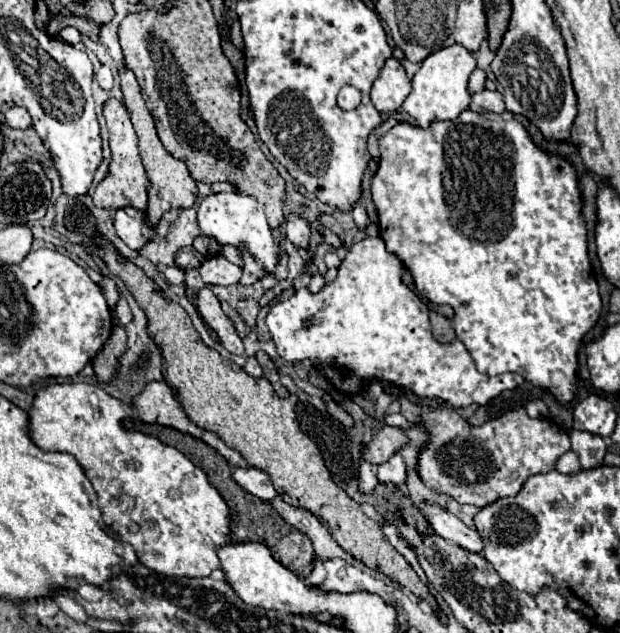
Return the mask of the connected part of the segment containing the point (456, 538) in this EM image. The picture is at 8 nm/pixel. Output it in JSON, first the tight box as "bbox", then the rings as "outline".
{"bbox":[422,501,484,553],"outline":[[[422,501],[422,511],[424,515],[428,517],[428,523],[430,527],[444,539],[448,539],[450,543],[456,543],[472,553],[480,553],[484,549],[484,543],[482,543],[482,537],[466,527],[454,513],[450,513],[448,509],[442,509],[438,507],[436,503],[432,501]]]}

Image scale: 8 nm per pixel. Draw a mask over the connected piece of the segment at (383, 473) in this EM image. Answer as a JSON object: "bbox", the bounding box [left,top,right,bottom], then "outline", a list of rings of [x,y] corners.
{"bbox":[378,453,406,485],"outline":[[[394,453],[390,461],[378,465],[378,479],[380,483],[394,483],[394,485],[400,485],[406,479],[406,465],[398,453]]]}

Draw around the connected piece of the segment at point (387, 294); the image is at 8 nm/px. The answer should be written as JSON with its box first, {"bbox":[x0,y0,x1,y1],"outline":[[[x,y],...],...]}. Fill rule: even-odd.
{"bbox":[266,237,522,407],"outline":[[[366,237],[354,243],[330,287],[324,287],[316,295],[312,295],[308,289],[296,291],[288,301],[276,303],[270,309],[266,323],[278,353],[286,361],[304,361],[306,365],[316,367],[338,391],[346,395],[364,389],[370,379],[386,379],[398,387],[414,391],[418,397],[440,397],[452,407],[466,407],[470,403],[486,405],[502,391],[514,389],[522,383],[522,375],[518,373],[504,373],[500,377],[480,373],[470,353],[458,339],[454,343],[440,343],[432,337],[428,307],[402,283],[402,263],[384,249],[384,241],[380,237]],[[304,321],[310,323],[308,329],[302,327]]]}

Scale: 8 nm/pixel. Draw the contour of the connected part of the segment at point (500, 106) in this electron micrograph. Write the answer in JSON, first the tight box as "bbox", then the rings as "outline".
{"bbox":[470,91,504,113],"outline":[[[480,91],[472,97],[470,109],[480,113],[480,111],[492,111],[492,113],[504,113],[504,99],[498,91]]]}

